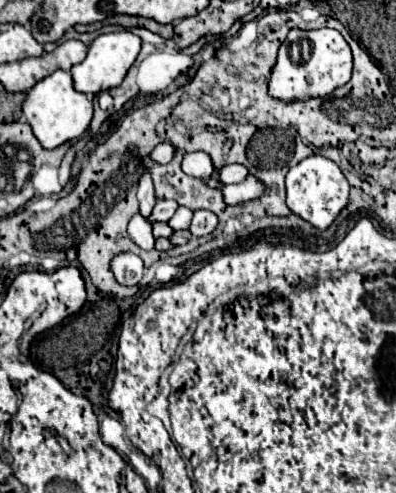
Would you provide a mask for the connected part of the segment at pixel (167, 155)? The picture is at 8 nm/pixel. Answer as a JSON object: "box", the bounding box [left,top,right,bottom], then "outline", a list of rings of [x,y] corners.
{"box":[151,143,175,163],"outline":[[[161,143],[155,147],[155,151],[151,153],[151,159],[157,163],[171,163],[171,159],[175,157],[175,145],[171,143]]]}

